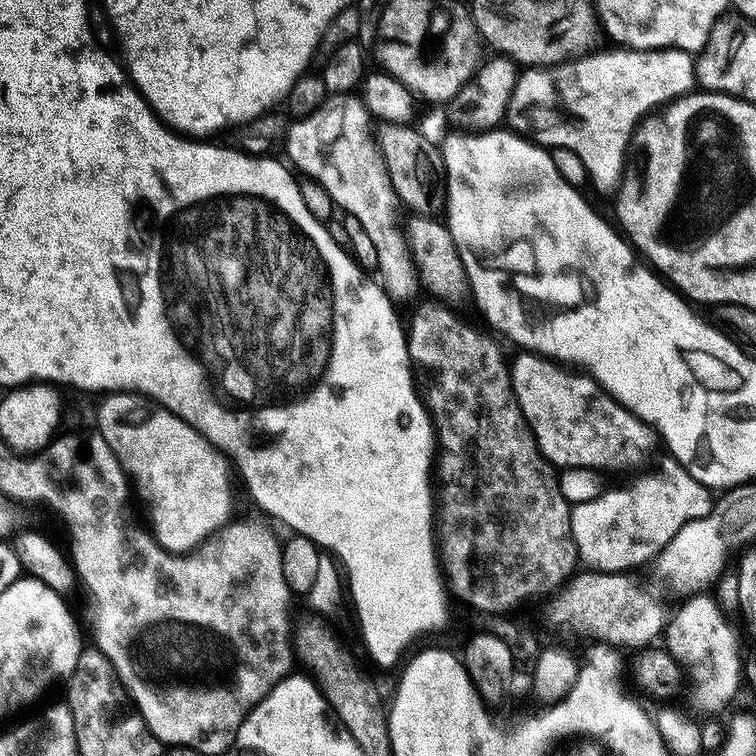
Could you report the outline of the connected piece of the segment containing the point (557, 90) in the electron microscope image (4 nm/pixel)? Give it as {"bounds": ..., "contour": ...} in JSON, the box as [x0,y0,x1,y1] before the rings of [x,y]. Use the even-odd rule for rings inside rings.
{"bounds":[506,46,696,194],"contour":[[[623,46],[615,50],[617,52],[585,54],[555,66],[525,67],[516,77],[506,115],[506,124],[511,131],[531,138],[549,150],[574,150],[574,154],[582,158],[582,166],[586,166],[591,187],[608,194],[613,193],[619,183],[628,141],[640,120],[651,110],[675,100],[677,96],[688,95],[696,84],[696,67],[691,52],[684,52],[680,48],[629,50]]]}

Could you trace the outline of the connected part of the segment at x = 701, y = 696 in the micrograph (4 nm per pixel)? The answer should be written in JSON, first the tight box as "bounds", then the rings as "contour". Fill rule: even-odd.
{"bounds":[662,594,742,714],"contour":[[[708,594],[687,597],[676,613],[671,613],[662,633],[663,647],[686,670],[686,680],[692,683],[688,696],[700,712],[720,714],[742,688],[742,651],[736,632],[728,625],[729,617]]]}

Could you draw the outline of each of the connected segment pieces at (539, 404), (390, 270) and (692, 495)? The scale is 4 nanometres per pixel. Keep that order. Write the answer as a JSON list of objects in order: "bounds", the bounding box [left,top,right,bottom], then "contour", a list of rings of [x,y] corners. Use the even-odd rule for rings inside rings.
[{"bounds":[510,351,658,470],"contour":[[[521,351],[520,357],[510,364],[512,389],[520,412],[526,418],[534,434],[540,453],[557,469],[588,467],[599,470],[606,468],[640,468],[652,456],[658,445],[657,433],[644,424],[628,408],[624,408],[613,396],[601,388],[598,381],[587,374],[569,370],[547,356],[537,356],[535,352]]]},{"bounds":[282,94,422,302],"contour":[[[332,94],[328,99],[324,101],[324,104],[314,114],[309,116],[302,116],[293,119],[288,125],[288,131],[285,135],[282,145],[283,151],[288,151],[287,159],[290,161],[291,167],[295,169],[297,173],[303,174],[307,179],[317,180],[321,186],[326,190],[326,194],[330,194],[330,198],[336,203],[337,209],[341,213],[353,216],[358,222],[362,222],[362,230],[366,230],[366,234],[370,234],[370,242],[374,242],[374,250],[378,250],[378,262],[376,263],[375,271],[380,272],[378,275],[378,283],[388,297],[393,302],[401,302],[400,300],[412,300],[416,296],[416,291],[421,291],[422,285],[420,283],[420,275],[416,272],[416,263],[412,260],[412,251],[408,248],[408,237],[405,229],[402,227],[402,220],[400,224],[400,212],[402,213],[402,205],[396,198],[396,191],[394,186],[390,182],[390,174],[386,170],[386,162],[384,161],[384,155],[380,152],[379,143],[374,135],[374,120],[369,115],[368,108],[364,104],[363,99],[356,94]]]},{"bounds":[570,466,714,574],"contour":[[[676,466],[669,476],[648,476],[645,480],[636,480],[629,488],[616,488],[605,490],[600,497],[594,498],[590,502],[571,505],[572,517],[570,526],[572,527],[572,537],[576,543],[576,555],[579,563],[585,569],[594,572],[614,572],[617,574],[627,573],[628,568],[634,568],[638,564],[644,564],[655,559],[686,526],[686,522],[694,522],[706,514],[710,514],[714,503],[713,493],[705,484],[700,484],[687,470]]]}]

